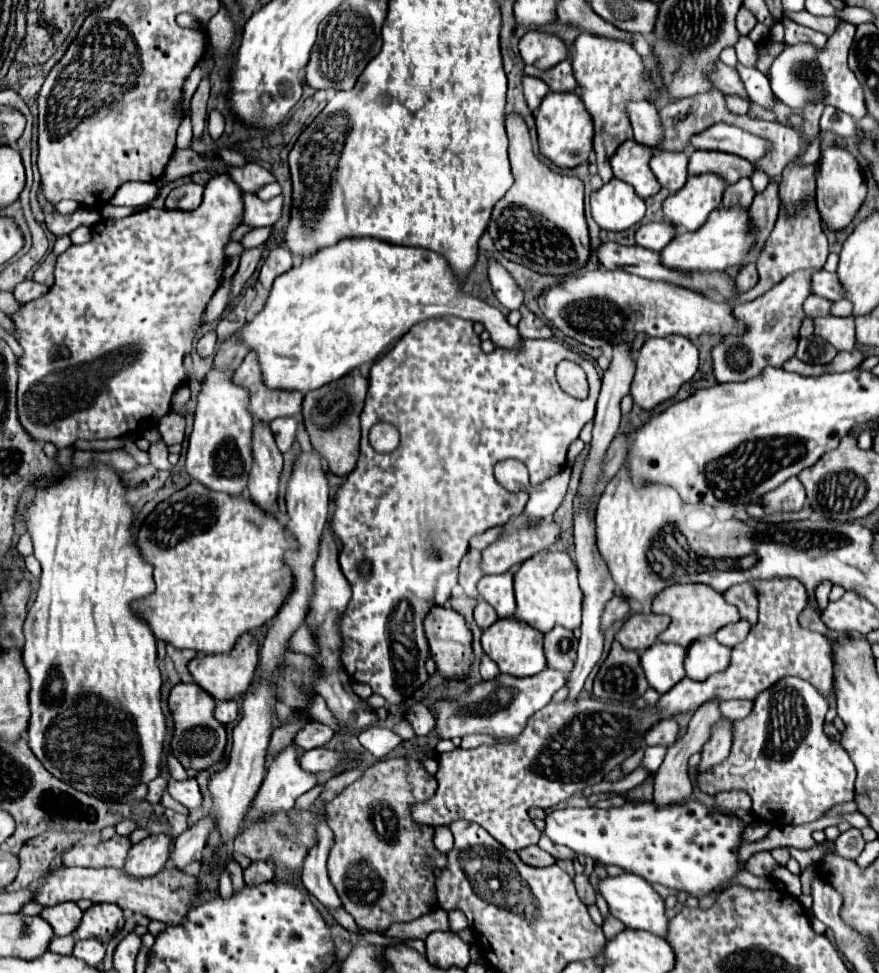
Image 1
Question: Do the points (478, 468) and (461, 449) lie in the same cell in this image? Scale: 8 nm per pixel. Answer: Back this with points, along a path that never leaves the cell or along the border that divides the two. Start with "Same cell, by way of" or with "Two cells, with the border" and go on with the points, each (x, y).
Same cell, by way of (476, 469)

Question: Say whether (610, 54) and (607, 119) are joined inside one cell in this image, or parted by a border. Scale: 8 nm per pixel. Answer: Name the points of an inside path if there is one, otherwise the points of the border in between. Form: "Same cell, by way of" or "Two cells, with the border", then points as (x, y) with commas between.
Same cell, by way of (604, 75), (592, 80)

